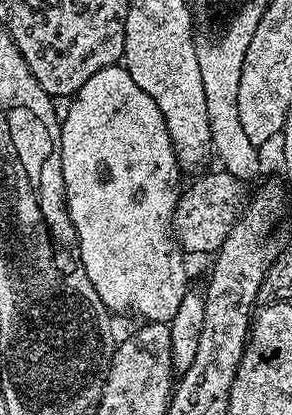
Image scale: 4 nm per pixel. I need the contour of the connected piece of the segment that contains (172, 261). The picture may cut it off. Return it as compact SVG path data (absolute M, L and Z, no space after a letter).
M115 65L100 69L100 73L92 73L92 77L88 77L88 81L84 81L84 85L79 89L78 94L70 99L68 117L61 120L61 124L62 172L64 173L64 185L66 186L66 208L70 214L72 225L78 234L78 254L82 261L82 267L88 273L88 281L92 281L96 293L100 293L106 308L114 309L114 306L118 303L119 275L122 278L123 285L126 286L127 293L130 294L131 305L138 307L140 314L146 315L142 317L148 317L151 323L165 322L166 317L176 313L174 295L184 295L188 290L188 283L186 283L186 263L182 260L184 252L171 236L170 239L166 236L166 230L169 232L172 227L174 208L178 205L180 168L178 158L174 152L174 142L170 139L168 129L164 125L164 113L160 113L160 109L156 109L156 101L152 101L152 97L148 97L148 93L144 93L144 89L140 89L140 85L136 85L136 81L132 81L132 77L127 73L125 66Z

